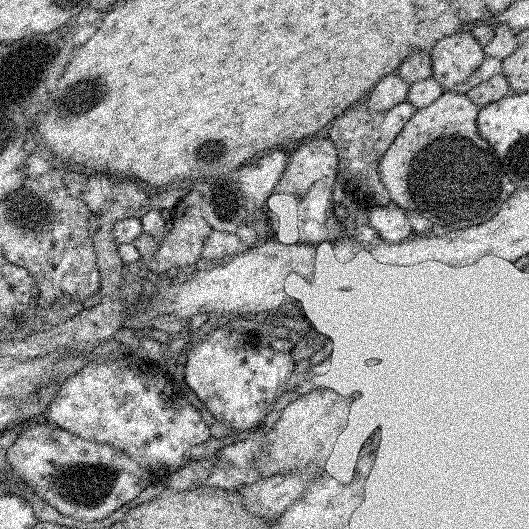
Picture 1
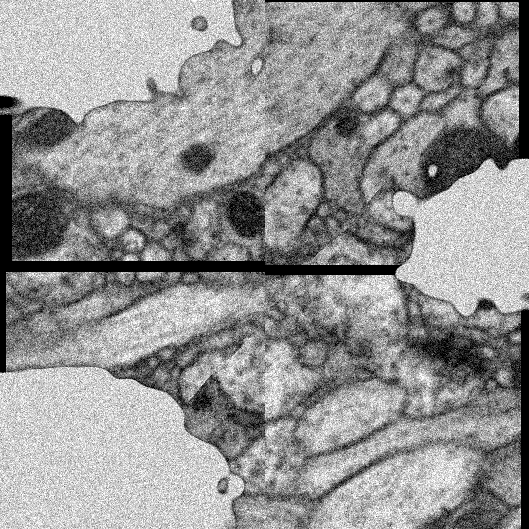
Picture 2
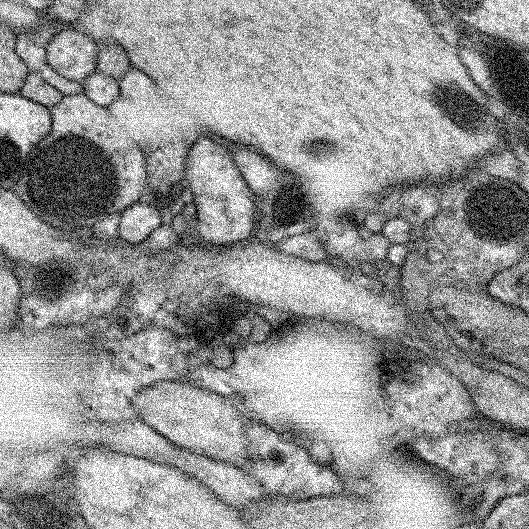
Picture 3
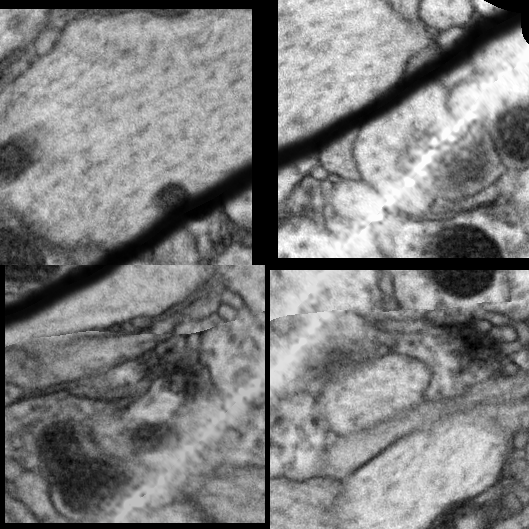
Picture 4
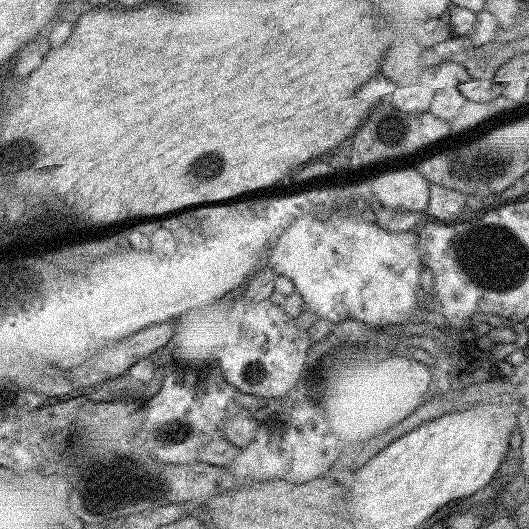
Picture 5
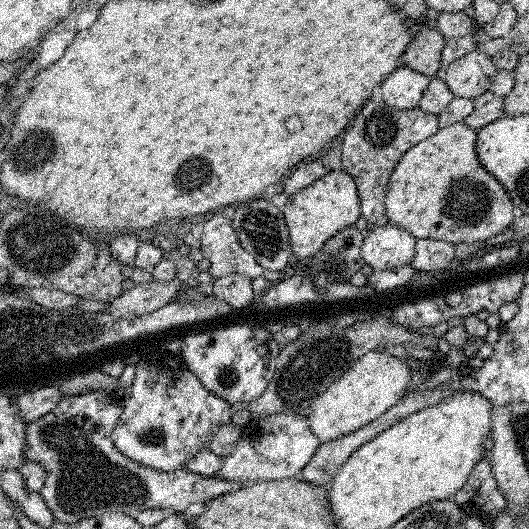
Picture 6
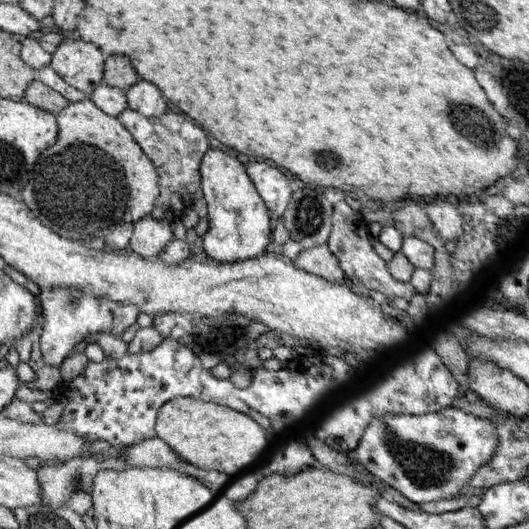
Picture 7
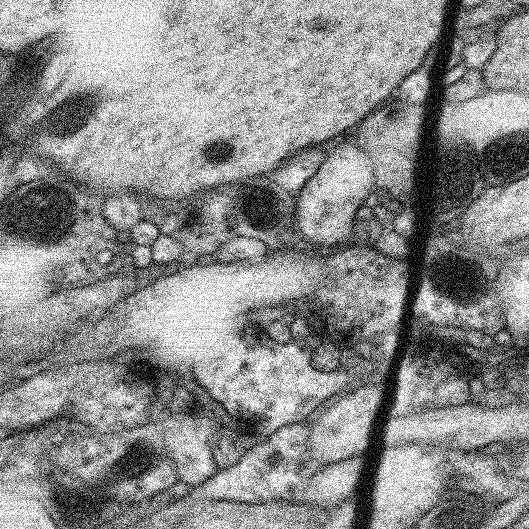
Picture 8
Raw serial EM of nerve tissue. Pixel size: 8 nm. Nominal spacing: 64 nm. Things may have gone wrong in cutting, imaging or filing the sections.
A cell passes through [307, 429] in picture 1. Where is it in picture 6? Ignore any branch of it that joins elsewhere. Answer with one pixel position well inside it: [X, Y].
[373, 384]

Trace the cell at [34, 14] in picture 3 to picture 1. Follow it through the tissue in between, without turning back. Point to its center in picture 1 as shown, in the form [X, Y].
[523, 14]

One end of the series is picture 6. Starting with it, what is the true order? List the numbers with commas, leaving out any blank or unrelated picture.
6, 5, 4, 2, 8, 3, 7, 1

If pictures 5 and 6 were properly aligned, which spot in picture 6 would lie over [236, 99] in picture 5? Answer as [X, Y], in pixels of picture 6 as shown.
[260, 88]

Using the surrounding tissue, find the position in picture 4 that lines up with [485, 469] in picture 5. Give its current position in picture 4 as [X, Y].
[489, 470]

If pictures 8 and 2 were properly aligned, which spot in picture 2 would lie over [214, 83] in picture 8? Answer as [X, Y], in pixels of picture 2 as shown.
[196, 89]

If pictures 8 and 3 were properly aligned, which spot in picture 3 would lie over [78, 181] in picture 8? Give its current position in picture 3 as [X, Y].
[461, 179]

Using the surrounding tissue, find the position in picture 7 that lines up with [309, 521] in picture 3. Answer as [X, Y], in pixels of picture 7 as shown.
[292, 502]

